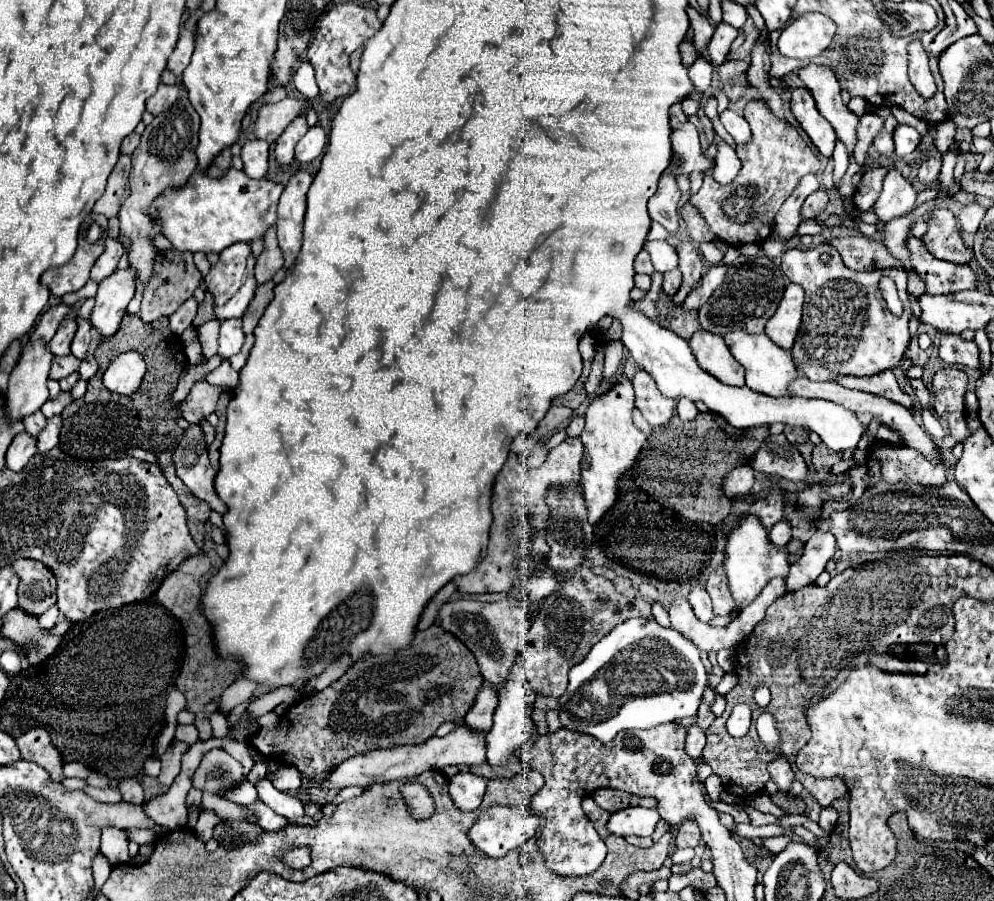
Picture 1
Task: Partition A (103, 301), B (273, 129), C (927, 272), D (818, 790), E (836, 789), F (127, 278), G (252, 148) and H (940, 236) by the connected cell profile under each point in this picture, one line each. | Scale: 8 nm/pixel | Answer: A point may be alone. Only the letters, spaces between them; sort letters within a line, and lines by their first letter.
A F
B
C
D E
G
H

